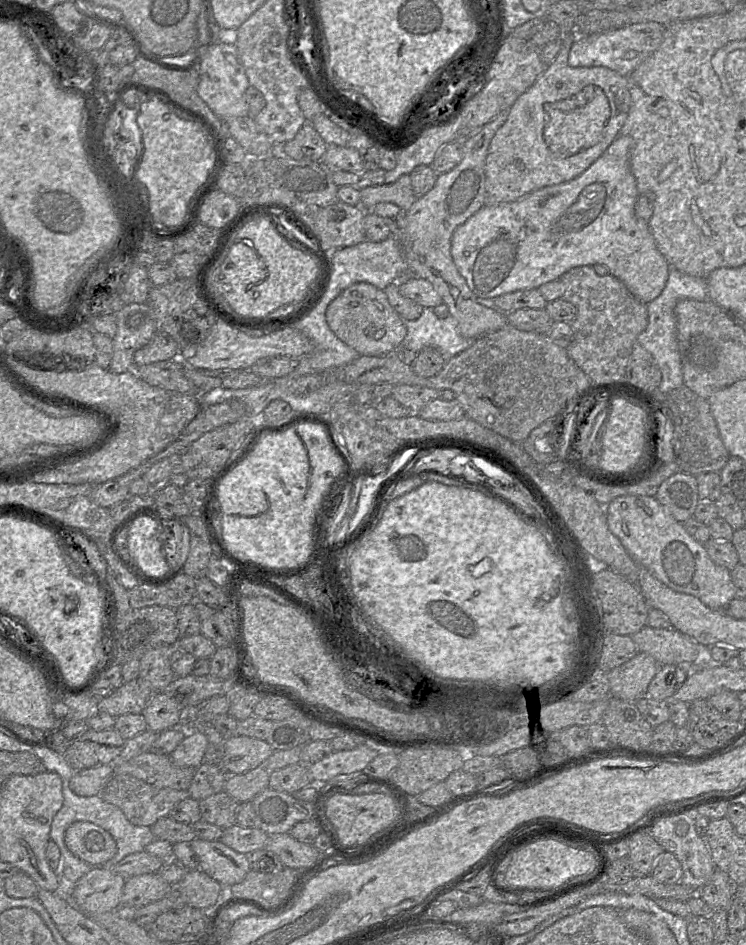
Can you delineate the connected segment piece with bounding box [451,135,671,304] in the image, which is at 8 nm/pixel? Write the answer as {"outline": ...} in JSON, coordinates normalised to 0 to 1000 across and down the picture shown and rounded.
{"outline":[[[830,143],[814,159],[775,187],[756,194],[717,201],[689,214],[661,218],[649,217],[623,236],[613,240],[605,253],[605,270],[613,286],[625,296],[634,311],[639,315],[665,315],[670,312],[696,307],[721,306],[731,299],[749,295],[755,290],[768,284],[804,279],[811,280],[816,285],[816,289],[834,297],[847,312],[859,320],[869,322],[881,315],[891,305],[899,284],[891,272],[882,265],[878,253],[871,246],[869,235],[858,233],[851,226],[851,216],[857,204],[851,187],[846,183],[843,175],[847,156],[849,147],[845,144]]]}

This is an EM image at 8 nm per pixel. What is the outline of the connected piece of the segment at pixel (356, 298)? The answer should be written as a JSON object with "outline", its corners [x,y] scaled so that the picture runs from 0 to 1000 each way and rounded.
{"outline":[[[491,298],[460,307],[438,325],[437,340],[444,350],[483,377],[512,377],[538,368],[546,353],[543,340],[523,323],[515,307]]]}

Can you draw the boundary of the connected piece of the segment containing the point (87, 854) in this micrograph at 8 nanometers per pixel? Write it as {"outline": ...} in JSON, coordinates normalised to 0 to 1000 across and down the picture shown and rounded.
{"outline":[[[119,869],[97,871],[87,879],[86,891],[102,907],[122,916],[137,915],[157,902],[151,885]]]}

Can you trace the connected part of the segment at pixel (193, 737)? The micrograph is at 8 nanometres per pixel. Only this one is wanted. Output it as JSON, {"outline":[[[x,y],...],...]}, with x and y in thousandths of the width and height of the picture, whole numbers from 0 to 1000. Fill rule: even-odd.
{"outline":[[[249,771],[249,779],[227,799],[239,812],[265,812],[279,788],[279,781],[265,772]]]}

